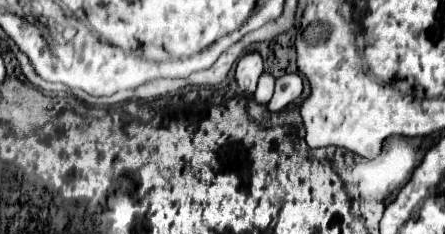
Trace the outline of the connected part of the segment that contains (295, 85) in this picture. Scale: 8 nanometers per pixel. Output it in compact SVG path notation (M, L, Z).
M289 73L277 79L275 95L267 103L269 111L283 111L289 103L293 103L303 93L303 79L299 73Z

